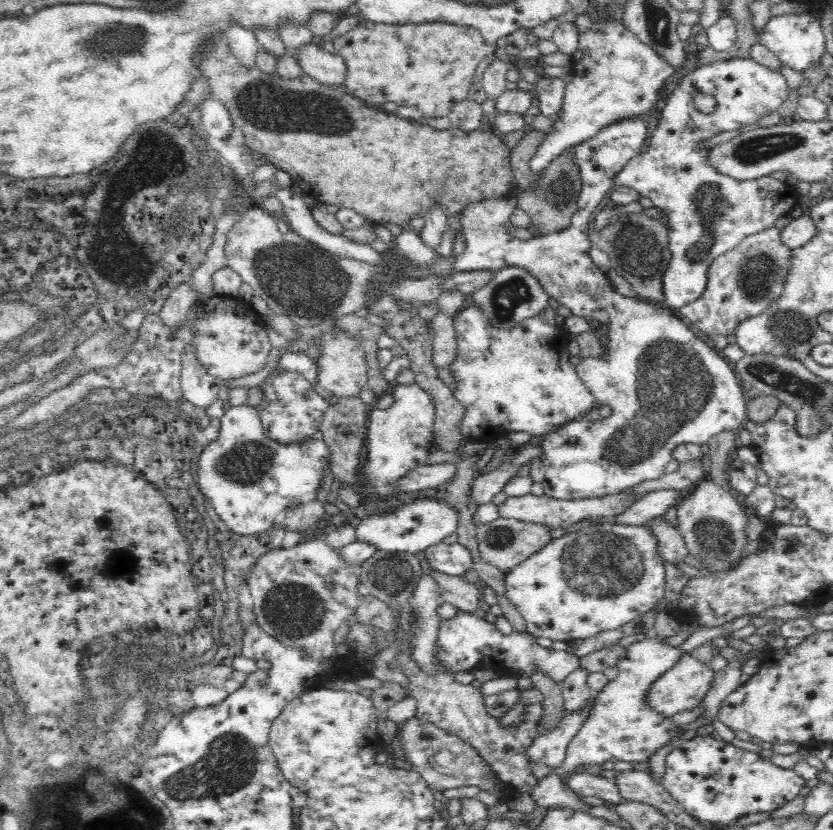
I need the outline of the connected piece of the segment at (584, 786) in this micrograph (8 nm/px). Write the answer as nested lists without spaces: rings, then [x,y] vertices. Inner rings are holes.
[[[573,773],[569,778],[569,786],[581,796],[597,796],[603,801],[620,804],[622,795],[614,778],[607,779],[600,775]]]

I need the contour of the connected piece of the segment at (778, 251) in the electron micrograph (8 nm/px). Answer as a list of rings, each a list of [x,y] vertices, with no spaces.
[[[772,227],[747,236],[736,248],[718,256],[710,264],[704,294],[698,300],[675,309],[675,315],[702,337],[727,337],[734,335],[744,320],[762,314],[772,302],[780,300],[790,272],[793,250],[780,241],[780,230]]]

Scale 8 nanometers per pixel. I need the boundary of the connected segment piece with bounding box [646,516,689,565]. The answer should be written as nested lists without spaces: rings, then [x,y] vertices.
[[[664,516],[650,520],[646,527],[656,535],[658,551],[663,560],[675,565],[680,564],[688,556],[689,548],[686,546],[684,537],[676,526],[668,523]]]

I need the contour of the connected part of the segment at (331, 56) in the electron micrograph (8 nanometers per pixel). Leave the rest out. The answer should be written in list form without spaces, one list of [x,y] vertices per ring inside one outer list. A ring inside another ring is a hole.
[[[315,43],[306,44],[298,52],[287,54],[296,57],[304,74],[315,78],[322,84],[341,88],[346,78],[346,63],[344,59],[334,53],[324,51],[322,46]]]

